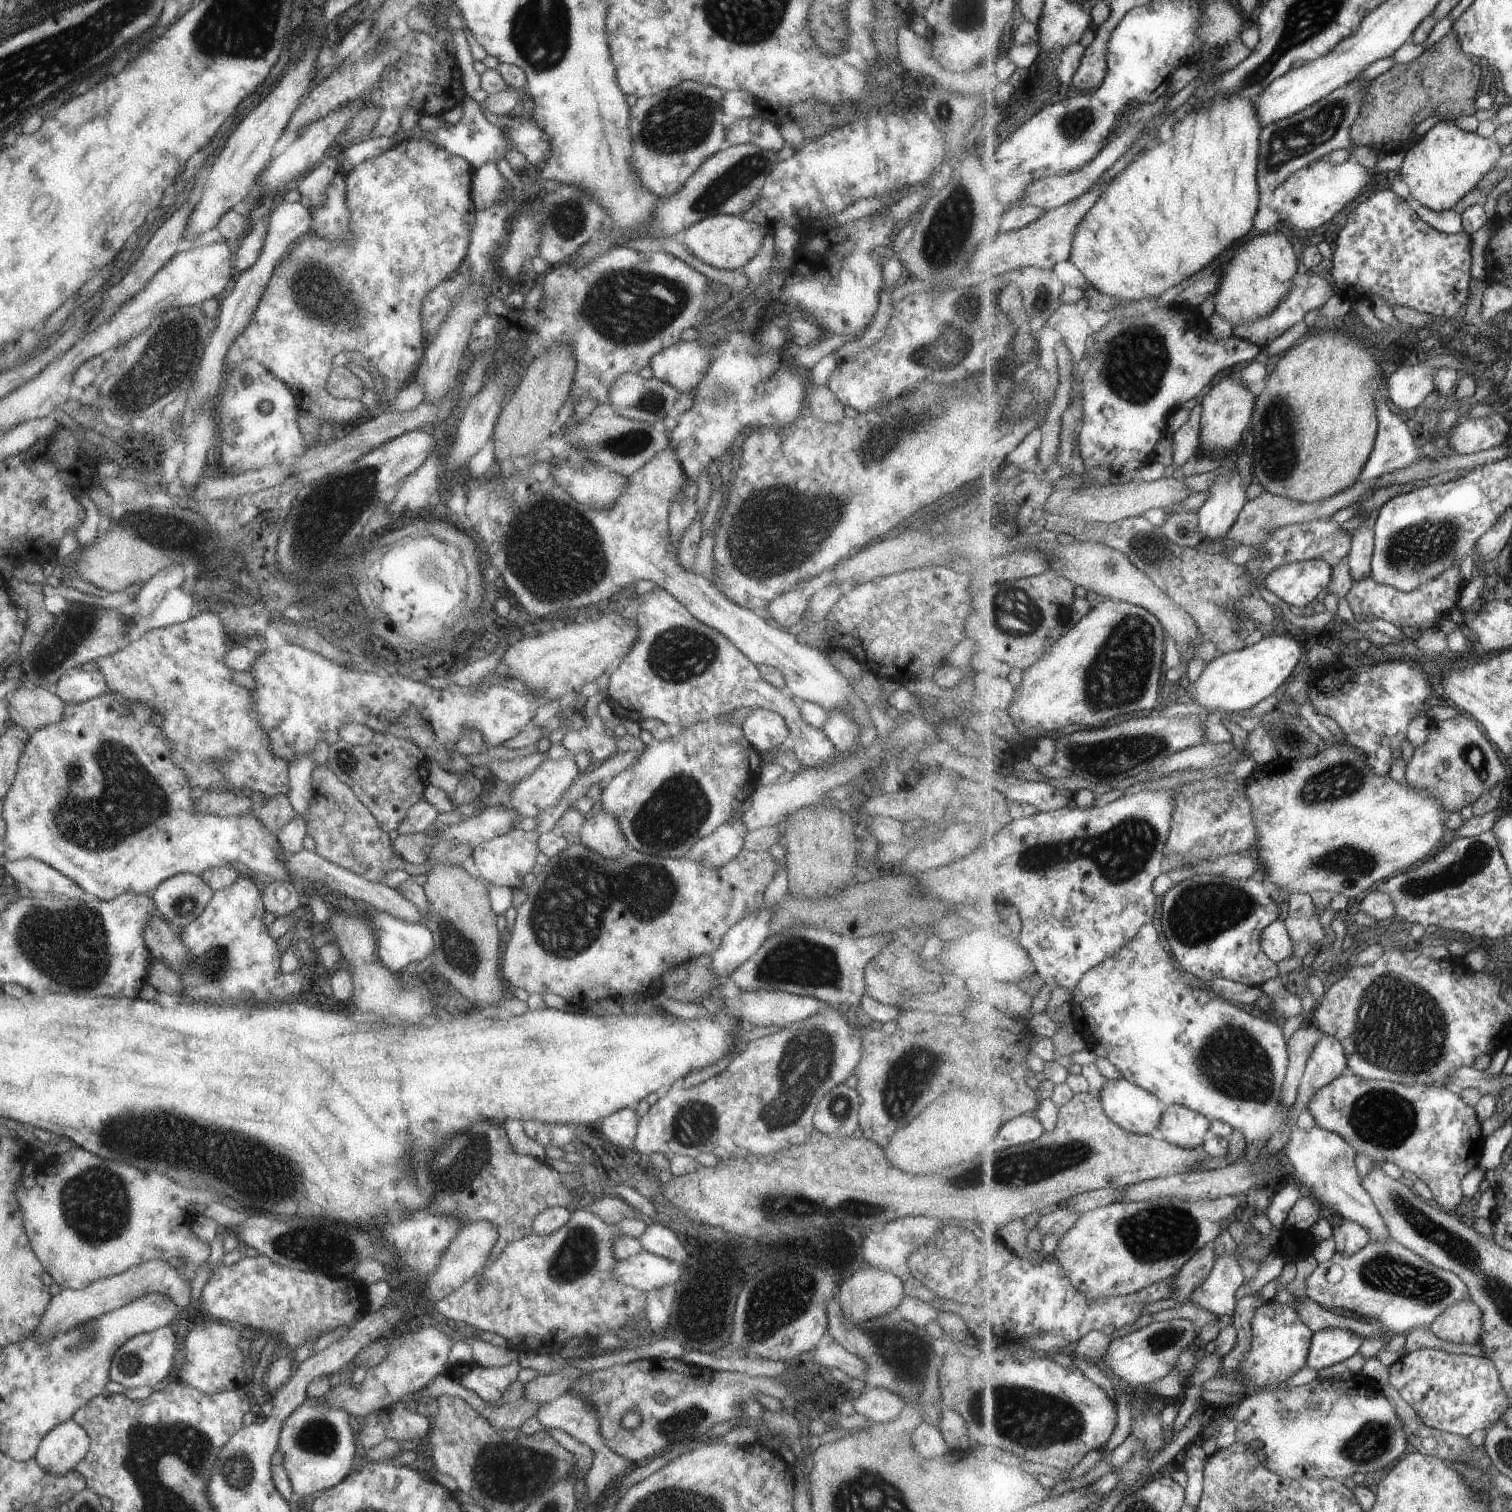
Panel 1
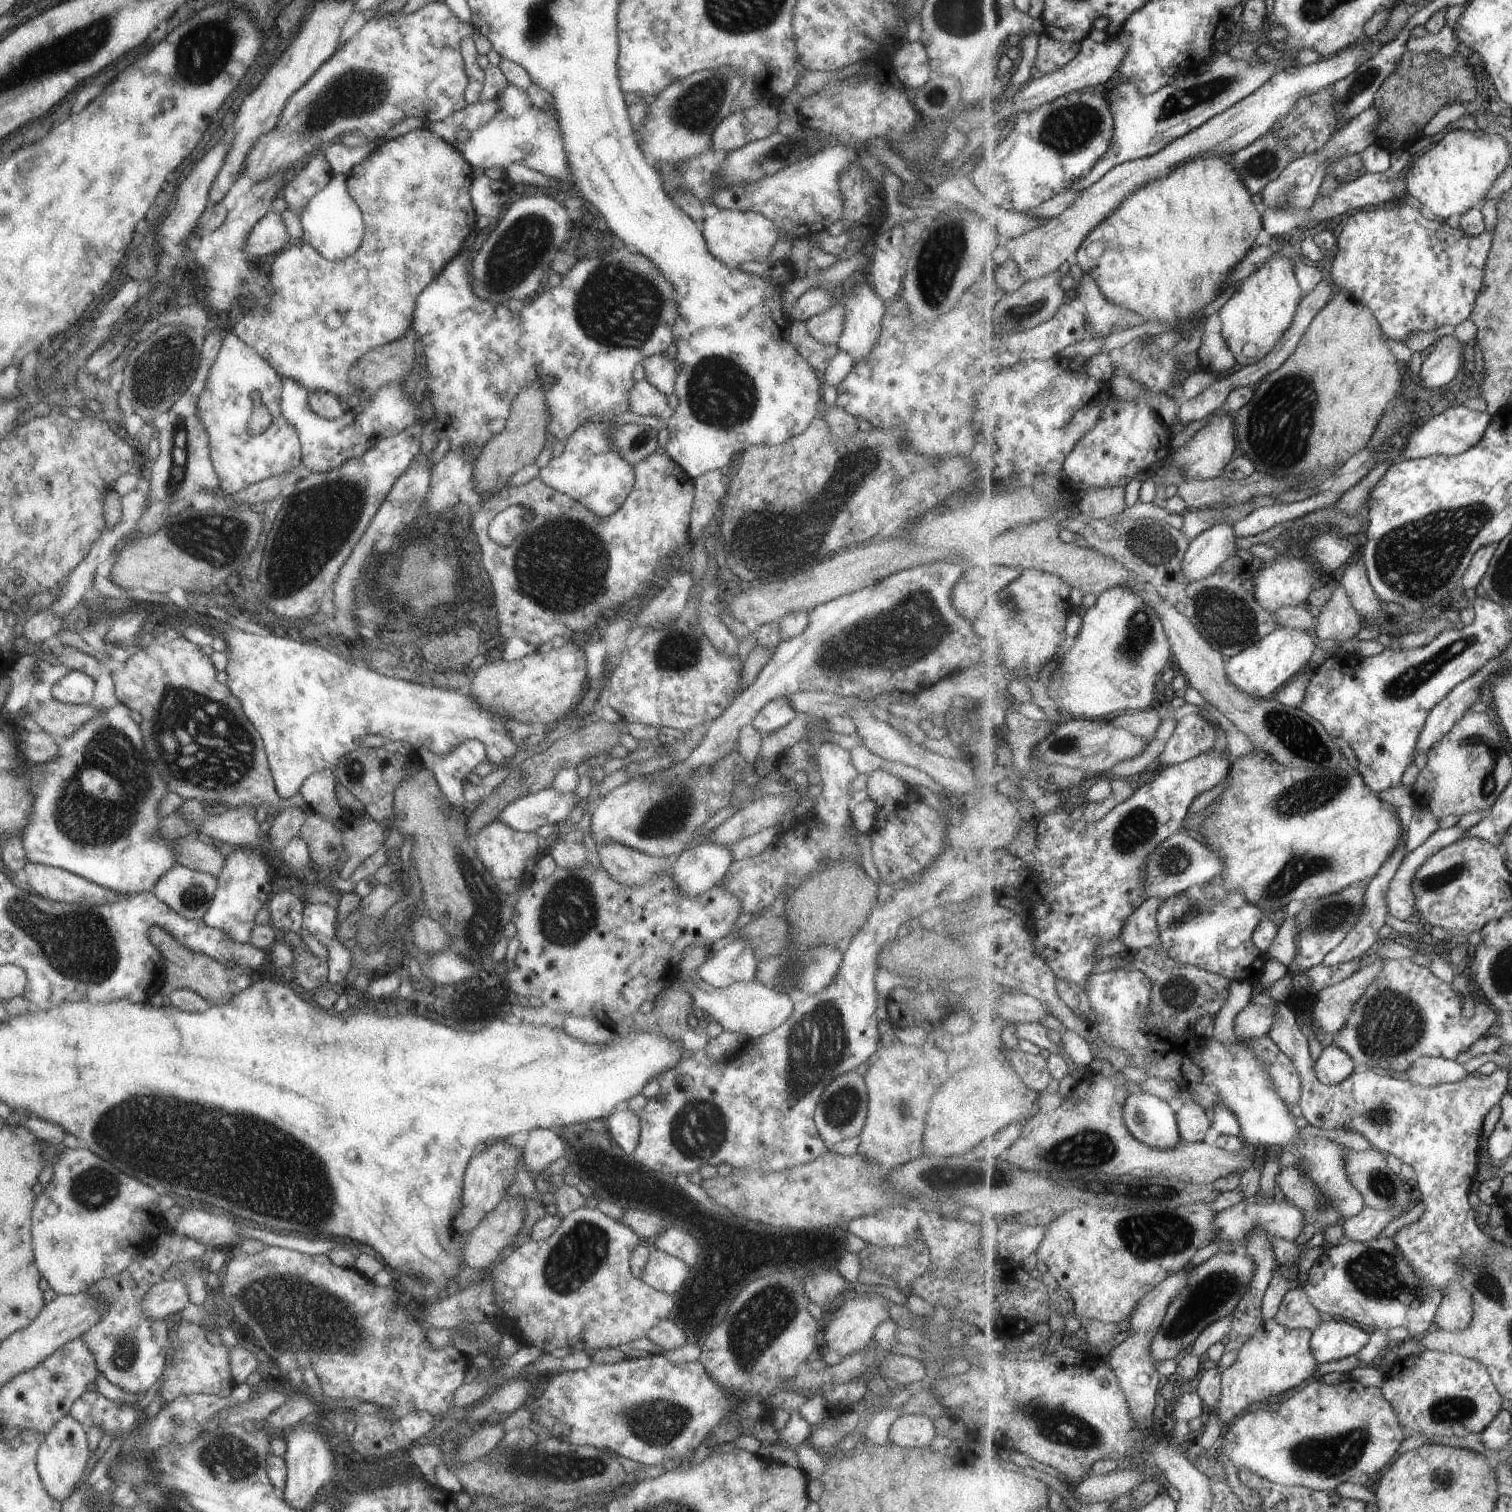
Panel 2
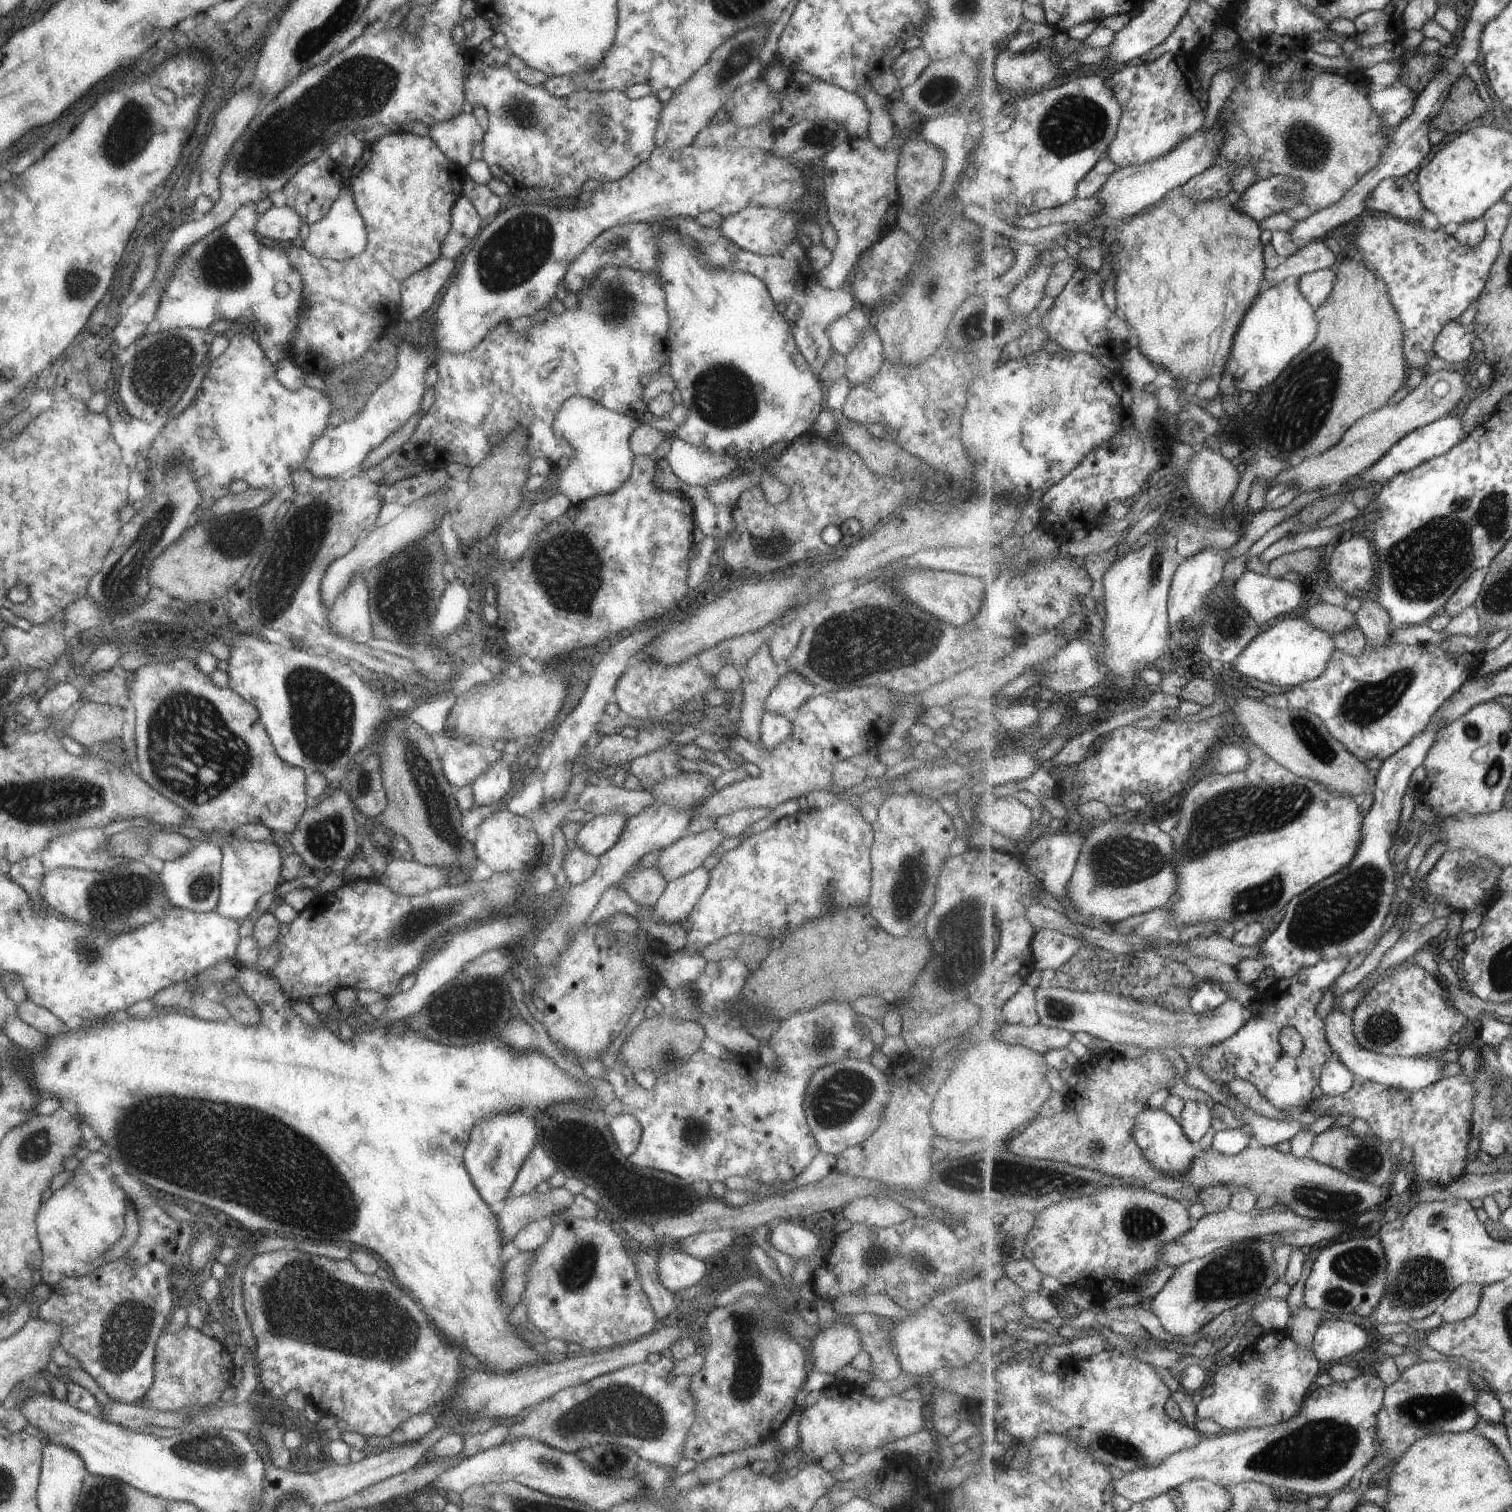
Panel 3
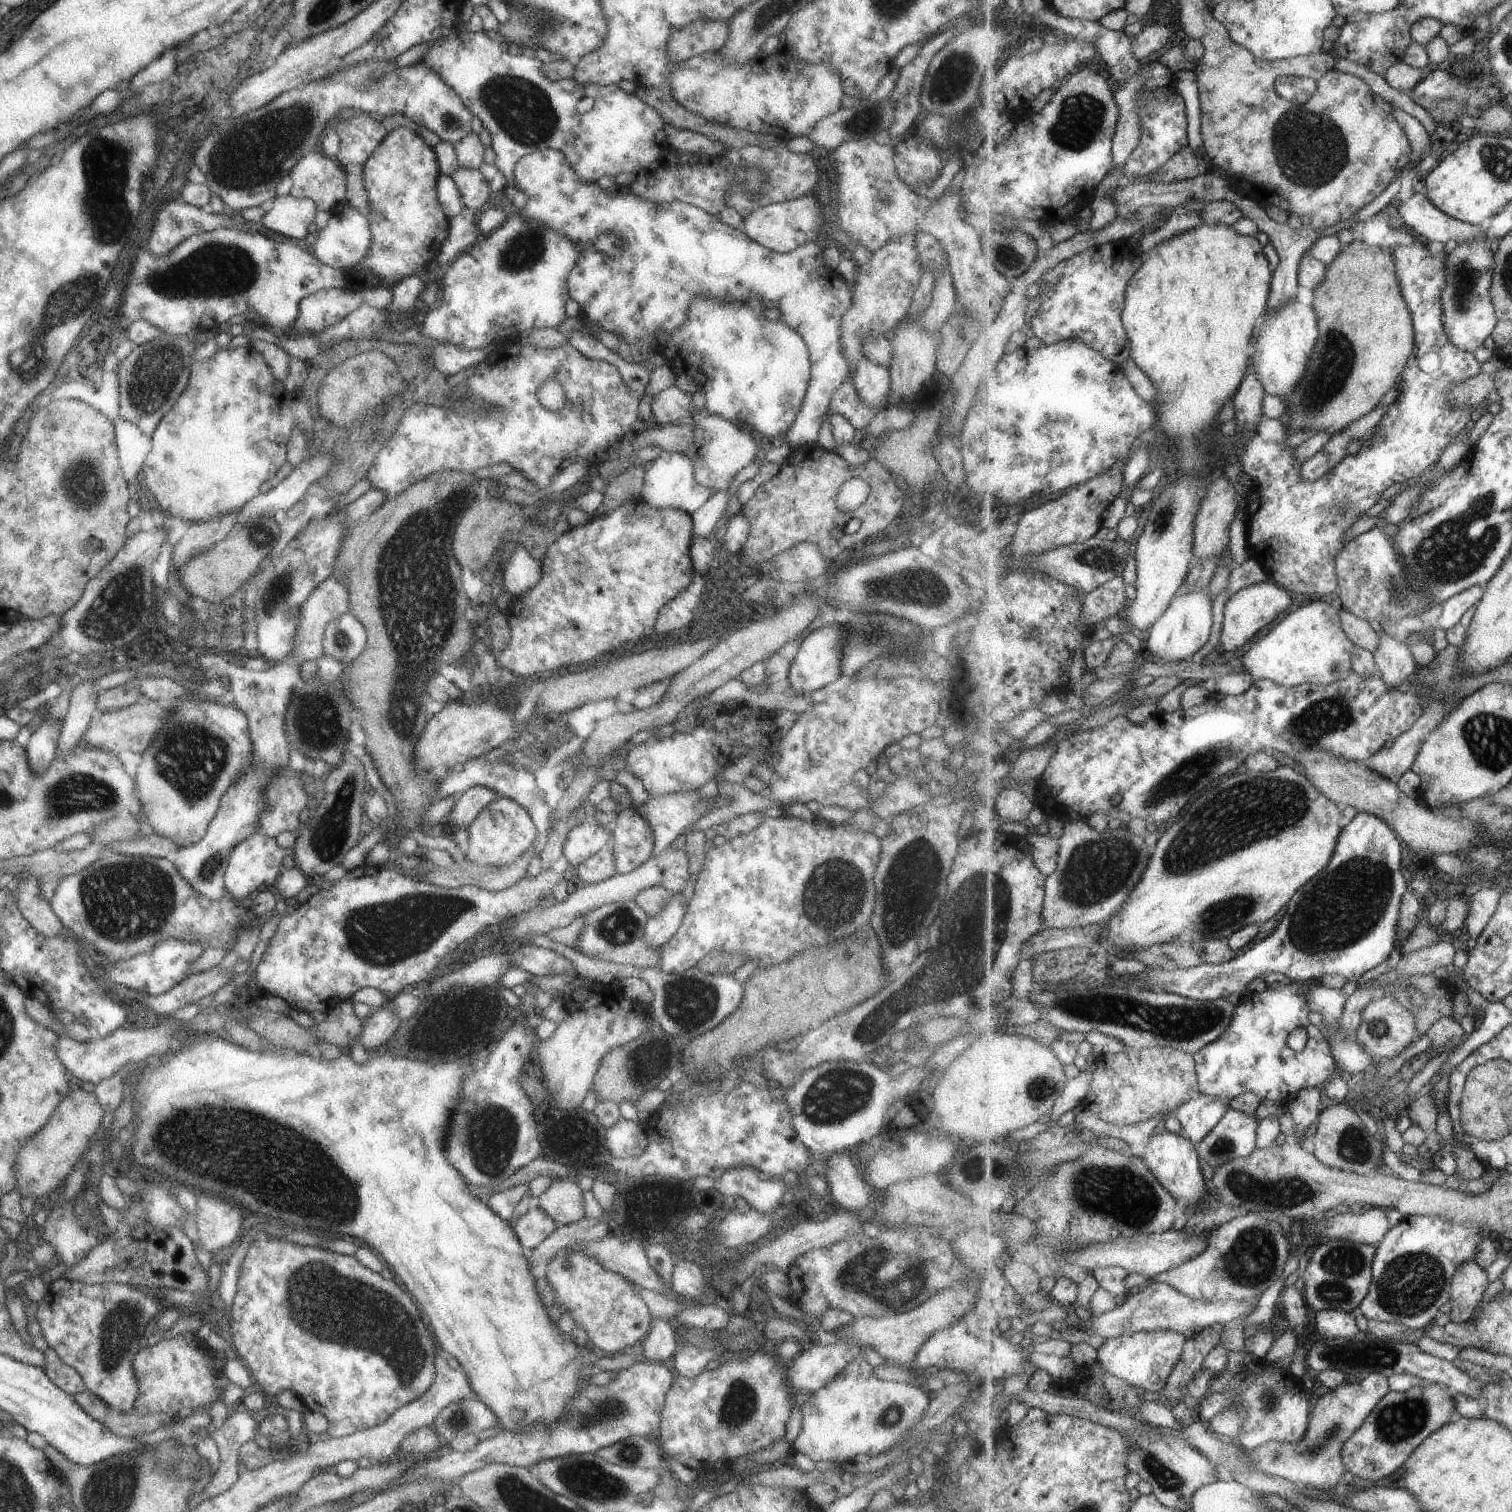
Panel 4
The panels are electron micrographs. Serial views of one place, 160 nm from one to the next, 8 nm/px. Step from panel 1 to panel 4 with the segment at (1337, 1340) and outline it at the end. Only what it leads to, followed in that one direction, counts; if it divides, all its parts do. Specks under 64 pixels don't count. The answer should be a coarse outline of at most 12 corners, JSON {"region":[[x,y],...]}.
{"region":[[1319,1311],[1318,1337],[1350,1341],[1361,1334],[1355,1314]]}

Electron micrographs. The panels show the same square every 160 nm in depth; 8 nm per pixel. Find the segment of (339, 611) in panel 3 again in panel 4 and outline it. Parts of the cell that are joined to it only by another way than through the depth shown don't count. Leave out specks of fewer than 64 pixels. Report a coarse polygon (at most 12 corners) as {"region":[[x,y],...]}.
{"region":[[349,611],[324,626],[321,652],[347,665],[364,628]]}

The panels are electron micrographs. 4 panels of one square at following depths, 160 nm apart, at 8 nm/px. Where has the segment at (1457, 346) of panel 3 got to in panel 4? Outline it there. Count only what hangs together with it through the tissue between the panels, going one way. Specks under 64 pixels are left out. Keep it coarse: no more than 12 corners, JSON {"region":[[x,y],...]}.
{"region":[[1489,240],[1448,254],[1444,327],[1464,351],[1491,337],[1496,253]]}

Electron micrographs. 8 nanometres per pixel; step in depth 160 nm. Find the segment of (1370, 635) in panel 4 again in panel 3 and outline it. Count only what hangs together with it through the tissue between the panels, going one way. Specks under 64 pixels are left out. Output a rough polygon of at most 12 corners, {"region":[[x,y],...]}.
{"region":[[1323,601],[1304,617],[1332,635],[1358,626],[1355,613]]}

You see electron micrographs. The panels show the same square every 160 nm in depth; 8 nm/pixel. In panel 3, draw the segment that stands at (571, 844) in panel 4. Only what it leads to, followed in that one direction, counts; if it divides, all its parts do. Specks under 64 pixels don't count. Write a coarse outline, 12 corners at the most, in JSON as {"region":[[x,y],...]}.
{"region":[[601,813],[587,819],[573,845],[598,857],[615,844],[626,818]]}

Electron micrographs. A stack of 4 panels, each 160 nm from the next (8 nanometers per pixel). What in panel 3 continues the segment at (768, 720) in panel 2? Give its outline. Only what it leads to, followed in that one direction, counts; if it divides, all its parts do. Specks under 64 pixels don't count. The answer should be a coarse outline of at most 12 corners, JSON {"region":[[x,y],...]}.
{"region":[[787,671],[767,695],[762,712],[792,715],[815,685]]}

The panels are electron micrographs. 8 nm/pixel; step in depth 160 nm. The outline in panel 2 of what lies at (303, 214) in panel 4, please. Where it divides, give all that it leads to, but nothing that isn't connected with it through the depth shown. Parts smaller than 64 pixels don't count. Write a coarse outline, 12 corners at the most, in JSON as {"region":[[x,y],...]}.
{"region":[[267,211],[249,231],[249,262],[290,242],[280,214]]}

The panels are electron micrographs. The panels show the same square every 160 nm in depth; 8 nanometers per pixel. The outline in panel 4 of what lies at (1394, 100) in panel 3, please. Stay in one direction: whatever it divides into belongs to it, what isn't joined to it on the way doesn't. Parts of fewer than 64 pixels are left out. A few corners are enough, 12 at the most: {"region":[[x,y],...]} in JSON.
{"region":[[1436,69],[1411,92],[1437,123],[1457,127],[1501,103],[1498,78]]}

